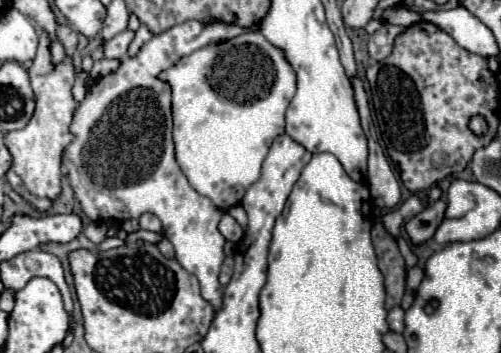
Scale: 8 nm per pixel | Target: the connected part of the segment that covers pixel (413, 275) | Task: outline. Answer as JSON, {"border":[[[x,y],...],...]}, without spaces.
{"border":[[[411,267],[407,271],[407,289],[405,289],[405,297],[403,297],[403,303],[401,303],[403,309],[409,309],[411,307],[413,295],[415,295],[417,287],[421,285],[421,279],[423,279],[423,269],[421,267]]]}

